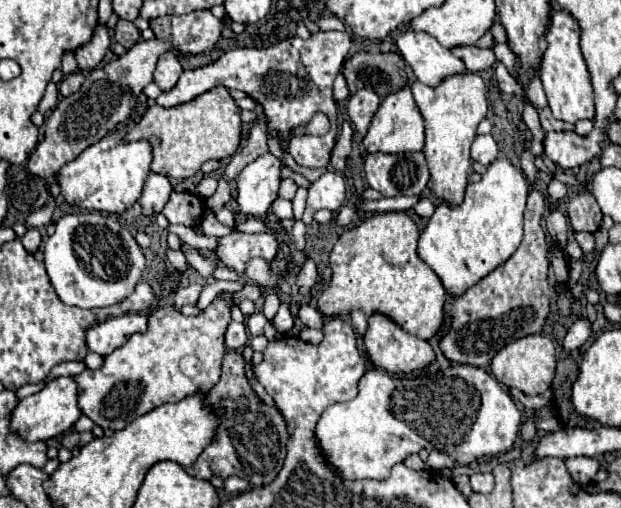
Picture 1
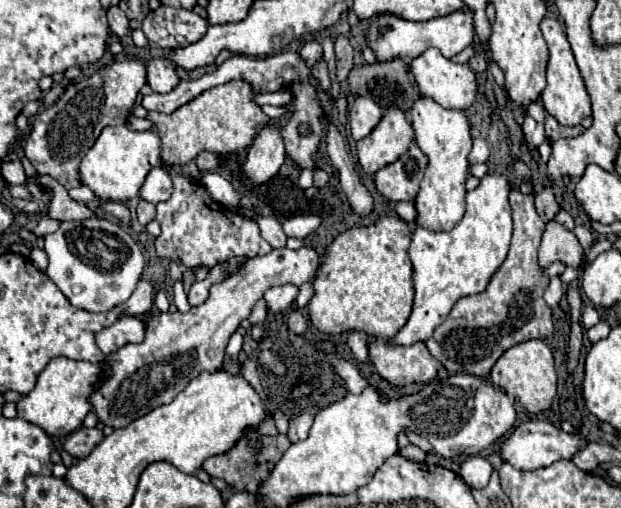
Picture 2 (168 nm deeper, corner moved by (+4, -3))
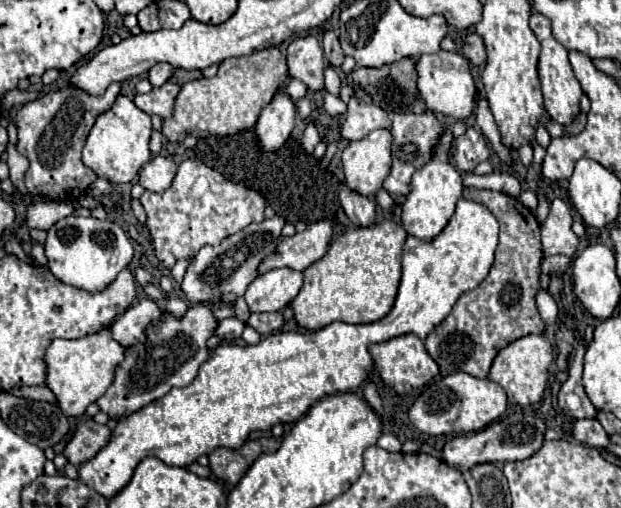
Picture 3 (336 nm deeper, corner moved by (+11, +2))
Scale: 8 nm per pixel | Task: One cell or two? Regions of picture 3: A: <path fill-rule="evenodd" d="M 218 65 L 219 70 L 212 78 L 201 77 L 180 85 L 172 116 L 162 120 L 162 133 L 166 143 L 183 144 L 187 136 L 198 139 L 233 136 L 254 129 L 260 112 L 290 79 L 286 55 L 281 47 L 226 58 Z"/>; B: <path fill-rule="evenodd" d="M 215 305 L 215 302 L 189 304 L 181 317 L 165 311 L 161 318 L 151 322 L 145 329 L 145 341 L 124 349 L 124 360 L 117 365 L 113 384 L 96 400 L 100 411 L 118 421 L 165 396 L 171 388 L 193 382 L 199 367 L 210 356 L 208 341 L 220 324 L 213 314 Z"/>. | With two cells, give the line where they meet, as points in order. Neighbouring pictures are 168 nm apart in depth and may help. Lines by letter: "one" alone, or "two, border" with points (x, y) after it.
A: one
B: one

